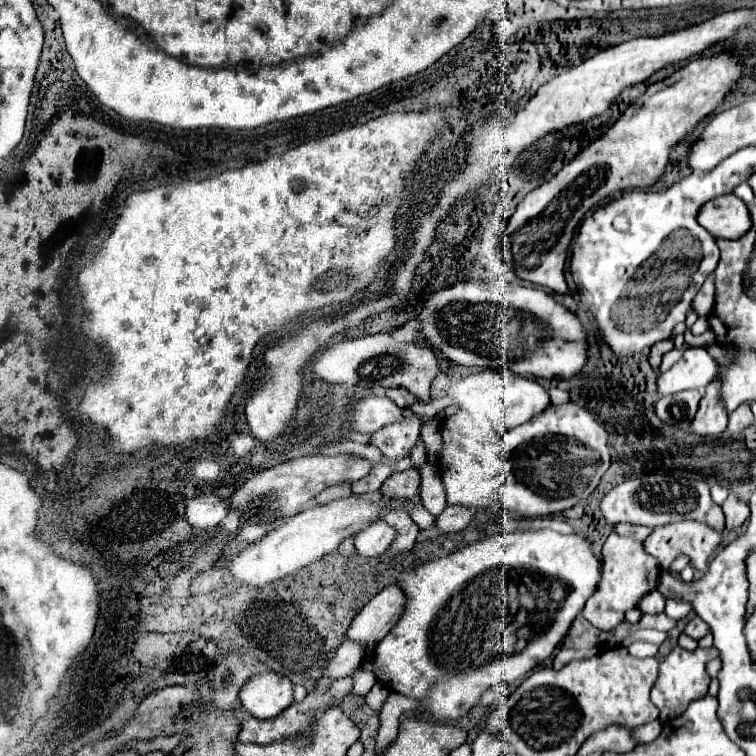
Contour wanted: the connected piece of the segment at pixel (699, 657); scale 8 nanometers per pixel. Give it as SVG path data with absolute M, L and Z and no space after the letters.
M674 646L674 650L668 654L668 658L660 664L658 670L658 678L652 686L650 692L650 700L658 706L660 710L660 720L670 720L678 714L682 714L686 710L686 706L694 700L694 698L702 698L708 692L708 684L710 684L710 676L706 672L706 662L716 658L718 650L716 648L698 648L694 652L686 652L680 646Z

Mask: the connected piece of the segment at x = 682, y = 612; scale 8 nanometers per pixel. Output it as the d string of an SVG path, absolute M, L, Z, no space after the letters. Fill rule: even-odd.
M666 598L665 614L674 620L680 620L686 617L690 612L690 604L686 604L684 600L674 600L674 598Z

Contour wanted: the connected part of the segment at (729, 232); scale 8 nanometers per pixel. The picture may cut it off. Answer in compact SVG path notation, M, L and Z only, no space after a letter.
M734 194L714 198L702 206L698 222L716 238L742 238L752 228L748 206Z

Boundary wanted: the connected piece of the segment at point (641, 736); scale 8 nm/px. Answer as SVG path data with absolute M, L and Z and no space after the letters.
M654 720L654 722L648 722L648 724L644 724L644 726L632 728L632 738L634 738L638 744L648 744L648 742L652 742L652 740L658 738L660 730L662 730L660 720Z

